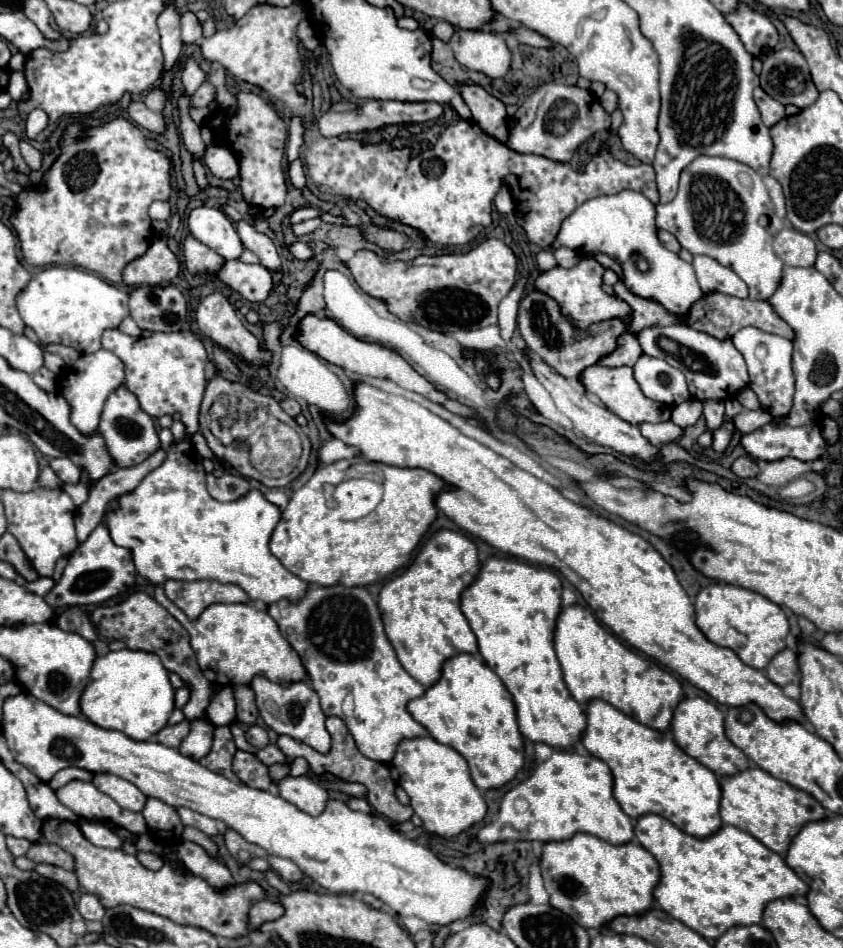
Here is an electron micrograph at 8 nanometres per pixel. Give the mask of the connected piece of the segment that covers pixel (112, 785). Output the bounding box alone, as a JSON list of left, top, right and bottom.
[92,773,146,811]

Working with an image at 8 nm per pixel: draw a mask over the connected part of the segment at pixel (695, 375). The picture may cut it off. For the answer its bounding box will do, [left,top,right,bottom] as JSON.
[636,325,748,401]

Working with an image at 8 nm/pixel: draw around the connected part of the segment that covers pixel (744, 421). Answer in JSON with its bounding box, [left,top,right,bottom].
[734,409,772,433]

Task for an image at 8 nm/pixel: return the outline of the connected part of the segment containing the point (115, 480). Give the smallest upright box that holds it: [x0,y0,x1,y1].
[76,449,166,543]

